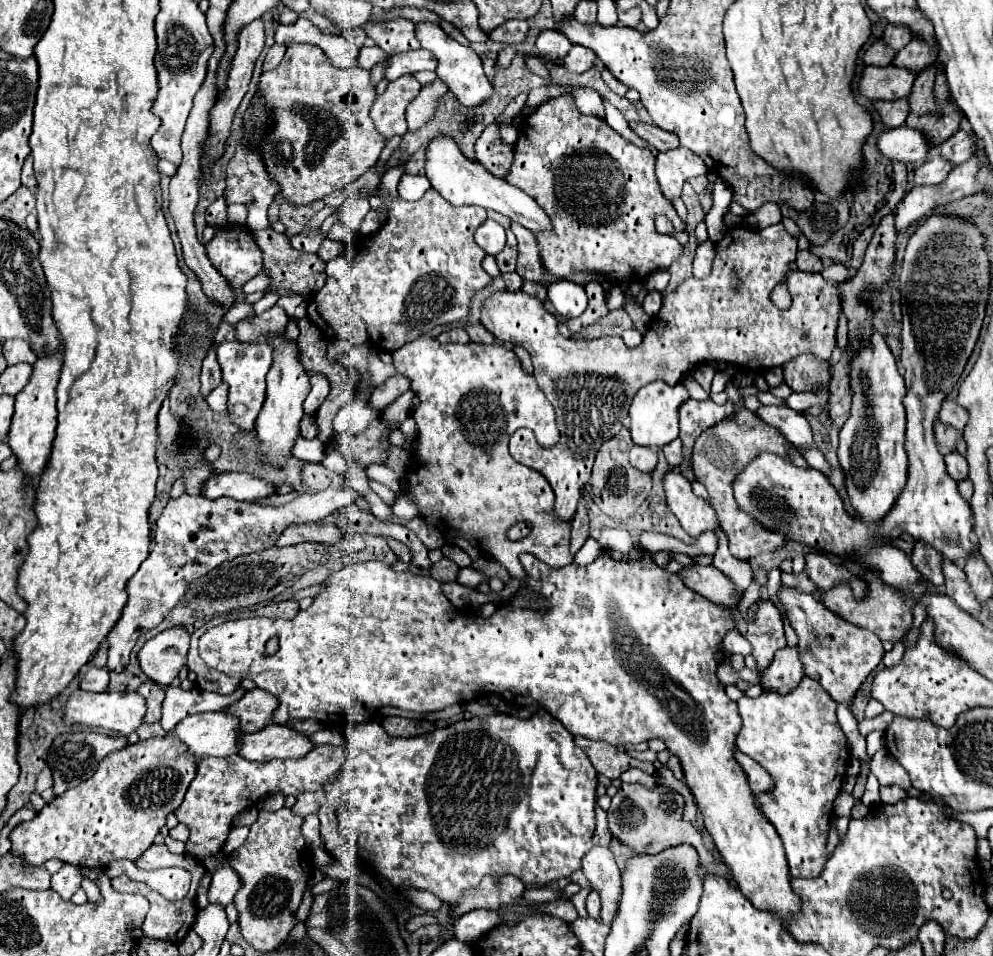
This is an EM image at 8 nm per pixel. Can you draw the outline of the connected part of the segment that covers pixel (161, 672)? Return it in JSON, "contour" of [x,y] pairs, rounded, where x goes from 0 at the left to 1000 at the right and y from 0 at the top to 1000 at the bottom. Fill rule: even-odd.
{"contour":[[[177,655],[161,661],[149,669],[139,682],[141,699],[157,715],[169,718],[187,697],[191,678],[191,661],[185,655]]]}

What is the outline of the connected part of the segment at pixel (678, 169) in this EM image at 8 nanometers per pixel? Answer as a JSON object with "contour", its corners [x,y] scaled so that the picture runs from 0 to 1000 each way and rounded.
{"contour":[[[693,155],[673,157],[661,163],[660,182],[666,199],[675,211],[685,207],[689,188],[711,183],[712,180],[709,167],[703,161],[697,161]]]}

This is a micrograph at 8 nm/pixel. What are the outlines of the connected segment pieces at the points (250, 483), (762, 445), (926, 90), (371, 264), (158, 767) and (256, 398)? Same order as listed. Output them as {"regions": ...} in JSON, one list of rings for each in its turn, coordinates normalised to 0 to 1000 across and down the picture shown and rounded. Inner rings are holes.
{"regions":[[[[224,494],[216,496],[207,502],[203,510],[203,519],[216,523],[222,519],[232,519],[236,523],[248,523],[254,525],[258,521],[266,521],[274,517],[274,508],[268,506],[262,500],[256,500],[252,496],[242,496],[242,494]]],[[[735,395],[731,400],[730,410],[739,421],[739,432],[737,437],[730,437],[727,441],[715,446],[713,450],[709,450],[705,454],[705,458],[699,464],[699,496],[701,502],[707,504],[715,517],[715,527],[721,533],[723,542],[725,542],[725,550],[727,554],[733,559],[735,565],[735,579],[745,584],[745,586],[757,586],[759,582],[763,582],[765,577],[777,577],[783,575],[790,569],[790,561],[769,554],[767,550],[763,550],[757,542],[753,542],[747,533],[743,533],[741,523],[737,519],[737,502],[741,500],[741,496],[745,496],[745,492],[749,492],[749,487],[763,475],[763,473],[781,473],[785,477],[792,479],[792,458],[777,446],[767,444],[765,437],[761,435],[753,435],[753,428],[745,423],[745,413],[743,404],[739,400],[739,395]]],[[[935,69],[922,79],[918,96],[914,98],[916,119],[910,128],[910,132],[926,136],[937,155],[945,155],[951,146],[955,146],[965,136],[969,123],[969,117],[963,111],[947,111],[941,107],[941,79],[941,69]]],[[[431,199],[423,209],[411,211],[401,207],[393,213],[389,234],[375,247],[363,249],[361,264],[354,272],[354,287],[359,289],[354,324],[369,337],[371,354],[377,364],[399,368],[403,362],[435,347],[439,341],[467,337],[473,326],[475,312],[493,295],[483,274],[489,270],[487,262],[479,257],[477,243],[489,230],[489,220],[481,215],[455,215],[439,199]]],[[[167,770],[141,774],[125,785],[113,787],[101,797],[93,814],[56,833],[32,858],[20,860],[10,872],[10,891],[30,906],[44,906],[46,900],[52,897],[79,908],[105,908],[121,897],[139,900],[153,885],[155,874],[167,862],[167,854],[183,841],[185,831],[197,812],[197,797],[199,795],[187,787],[185,778]]],[[[224,358],[218,364],[220,379],[224,385],[224,395],[232,404],[230,414],[230,435],[236,444],[246,450],[254,450],[262,425],[266,423],[268,391],[274,383],[274,362],[272,360],[246,360],[246,358]]]]}

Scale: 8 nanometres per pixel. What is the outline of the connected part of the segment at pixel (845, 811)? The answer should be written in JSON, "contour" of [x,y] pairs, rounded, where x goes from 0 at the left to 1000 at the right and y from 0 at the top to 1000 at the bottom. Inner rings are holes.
{"contour":[[[846,831],[844,835],[842,835],[842,839],[840,839],[840,851],[842,854],[852,854],[852,856],[856,856],[856,847],[858,847],[858,843],[862,841],[862,837],[858,835],[858,831]]]}

